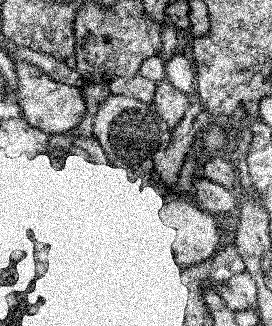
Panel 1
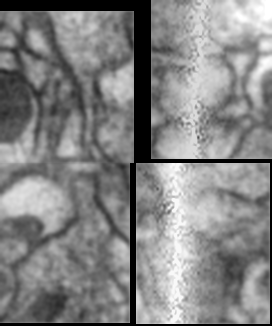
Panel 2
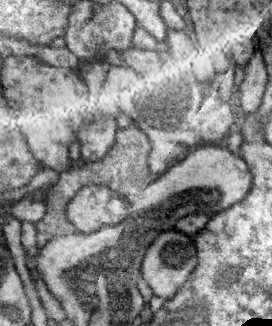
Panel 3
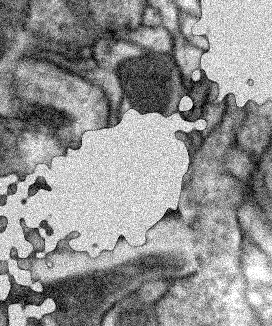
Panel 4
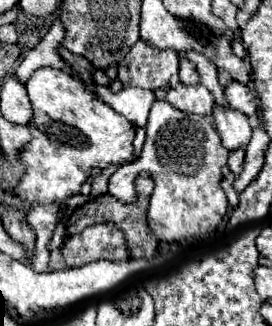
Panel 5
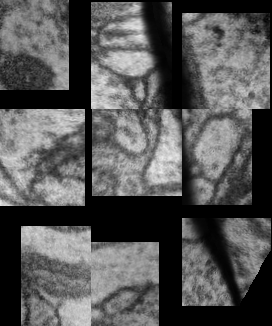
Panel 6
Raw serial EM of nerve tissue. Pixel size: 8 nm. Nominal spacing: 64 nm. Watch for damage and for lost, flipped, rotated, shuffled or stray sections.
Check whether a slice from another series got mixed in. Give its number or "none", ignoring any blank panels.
none

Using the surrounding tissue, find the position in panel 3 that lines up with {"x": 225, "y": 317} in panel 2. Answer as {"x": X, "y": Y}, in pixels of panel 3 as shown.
{"x": 130, "y": 282}

